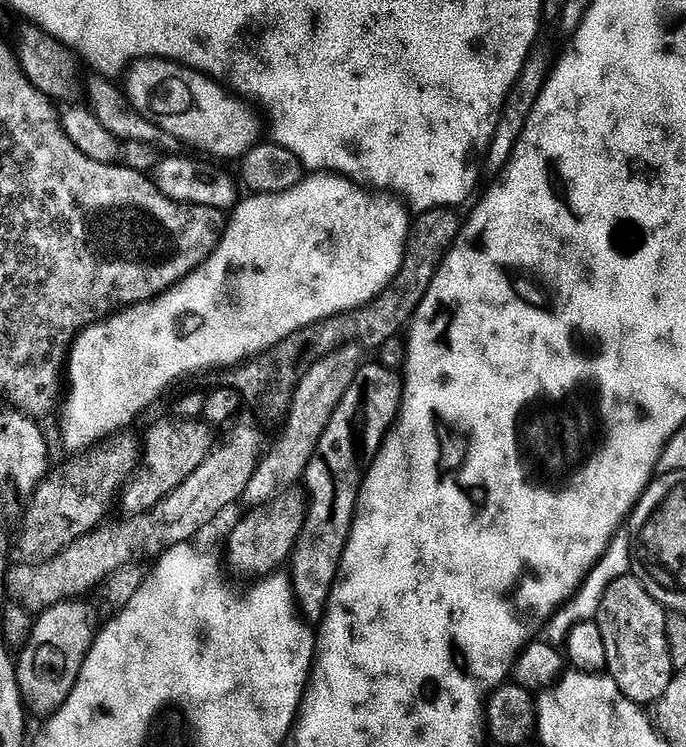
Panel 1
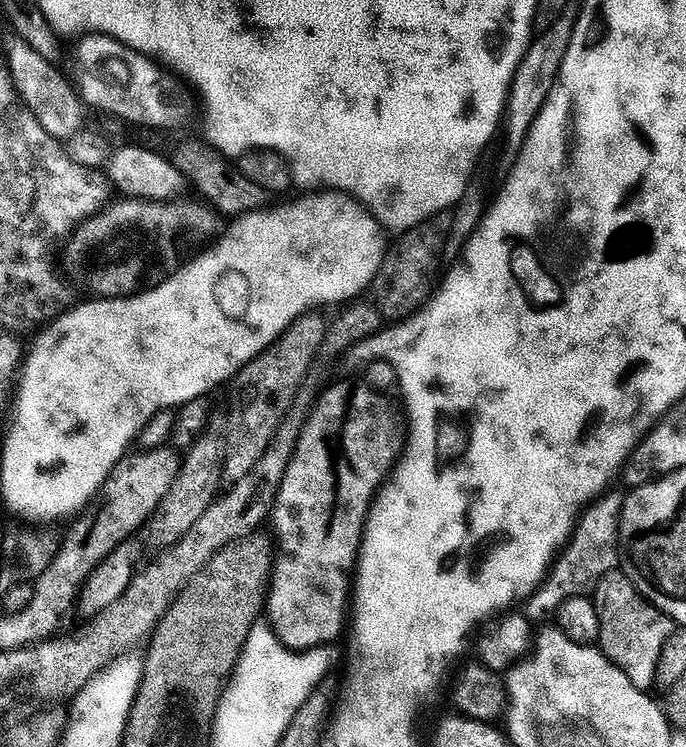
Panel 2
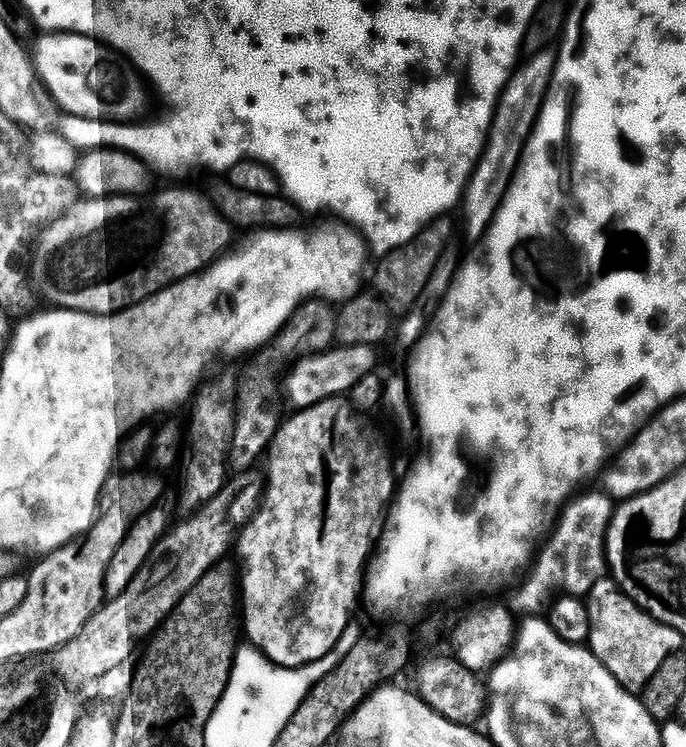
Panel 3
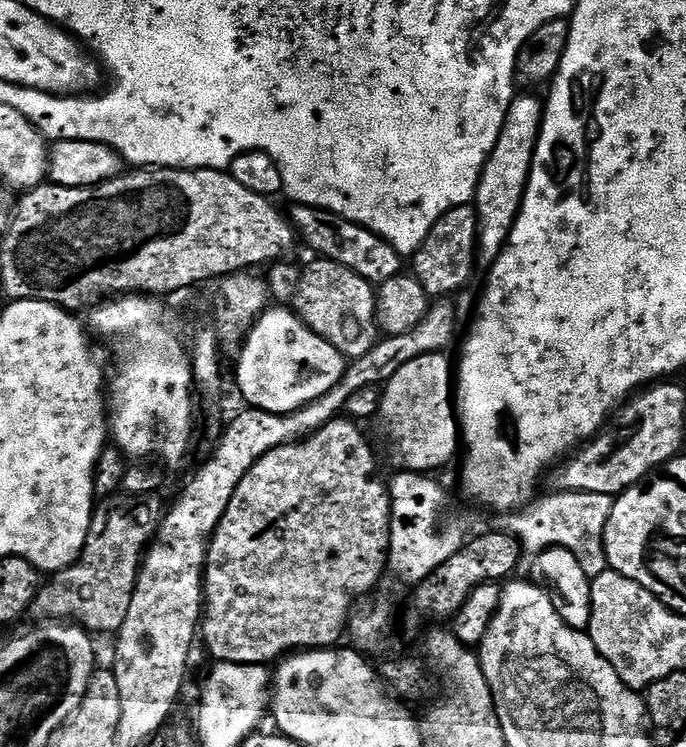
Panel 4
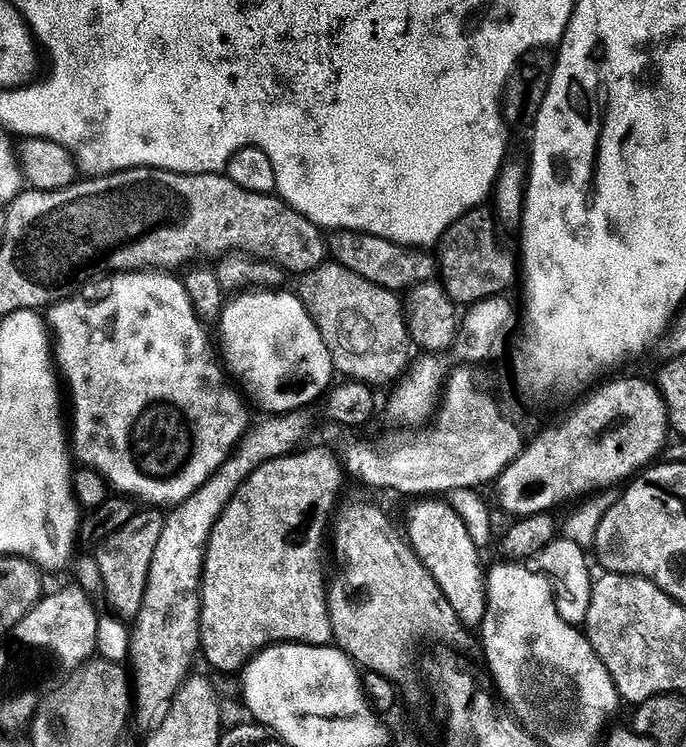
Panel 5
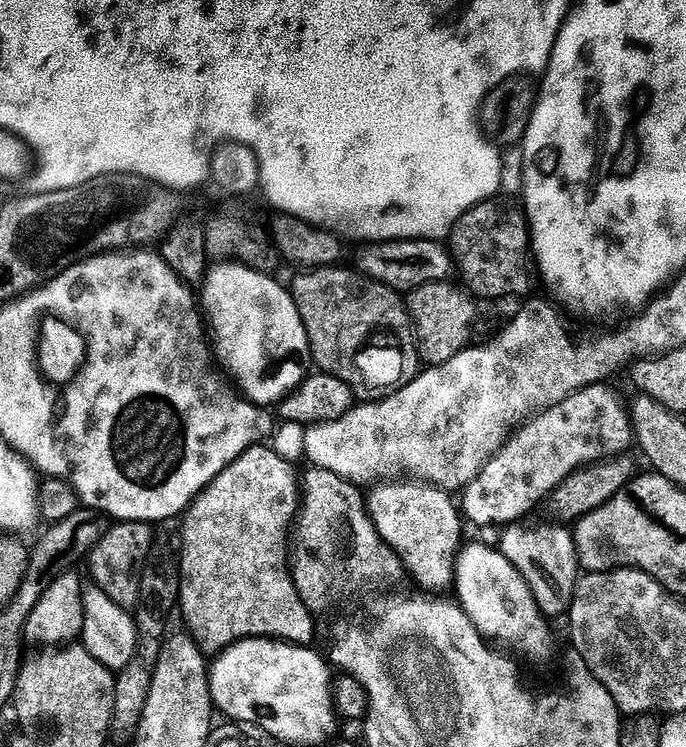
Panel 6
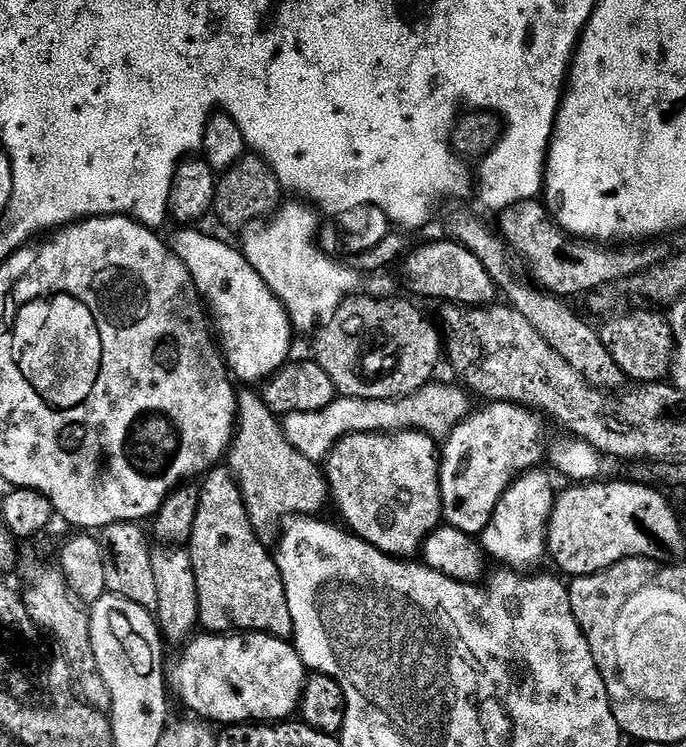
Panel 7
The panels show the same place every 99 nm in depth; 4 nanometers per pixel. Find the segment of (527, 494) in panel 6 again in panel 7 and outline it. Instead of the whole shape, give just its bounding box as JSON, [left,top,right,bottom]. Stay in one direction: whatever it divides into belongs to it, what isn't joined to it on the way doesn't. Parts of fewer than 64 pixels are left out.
[440,403,544,538]

